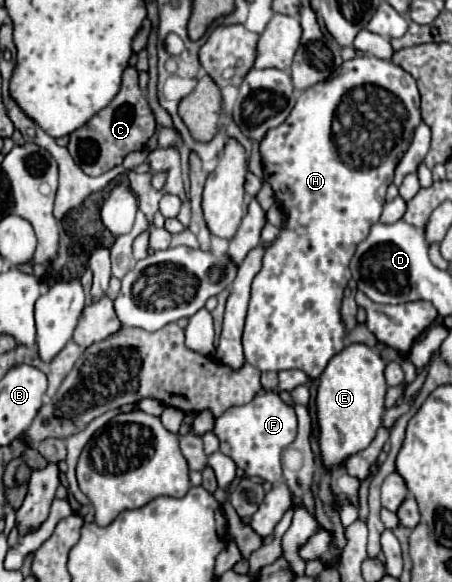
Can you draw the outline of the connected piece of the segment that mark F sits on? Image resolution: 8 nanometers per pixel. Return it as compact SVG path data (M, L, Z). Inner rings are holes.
M262 391L250 403L230 407L224 411L214 425L214 433L220 439L220 451L234 459L234 463L246 471L248 477L260 477L272 485L282 481L280 453L296 439L296 413L288 407L274 391Z

